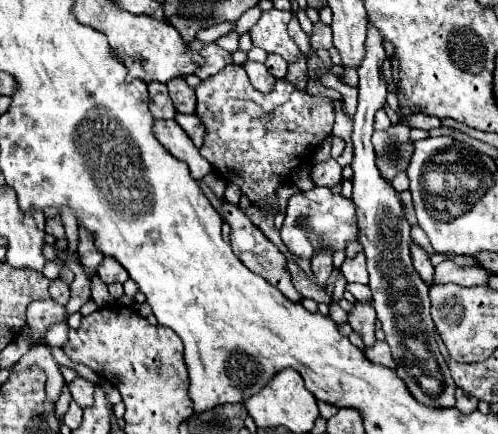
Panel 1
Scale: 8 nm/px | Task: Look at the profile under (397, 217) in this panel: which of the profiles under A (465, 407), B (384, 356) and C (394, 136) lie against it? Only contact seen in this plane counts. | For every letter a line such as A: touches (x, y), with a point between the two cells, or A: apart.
A: touches (456, 396)
B: touches (391, 354)
C: touches (375, 157)

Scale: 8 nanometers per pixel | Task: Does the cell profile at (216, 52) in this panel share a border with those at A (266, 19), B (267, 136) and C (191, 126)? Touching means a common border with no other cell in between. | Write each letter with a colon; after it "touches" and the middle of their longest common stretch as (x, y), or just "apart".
A: apart
B: touches (217, 72)
C: apart

